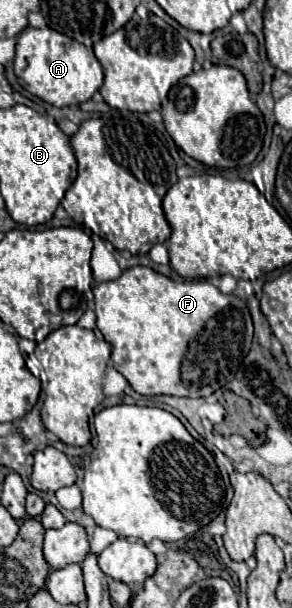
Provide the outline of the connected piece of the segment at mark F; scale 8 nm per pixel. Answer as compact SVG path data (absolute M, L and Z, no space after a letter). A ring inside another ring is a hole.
M138 265L126 269L116 281L98 283L92 291L96 301L96 325L112 345L114 367L140 395L204 397L214 393L232 381L252 345L252 319L246 303L236 295L220 293L206 279L176 283L150 267Z

